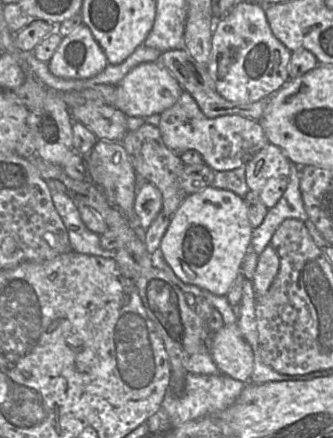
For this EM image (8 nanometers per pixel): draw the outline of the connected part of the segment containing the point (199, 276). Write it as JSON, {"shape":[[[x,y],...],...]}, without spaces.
{"shape":[[[209,186],[186,196],[173,214],[159,249],[183,282],[225,296],[241,273],[242,262],[251,247],[253,229],[242,197]]]}

